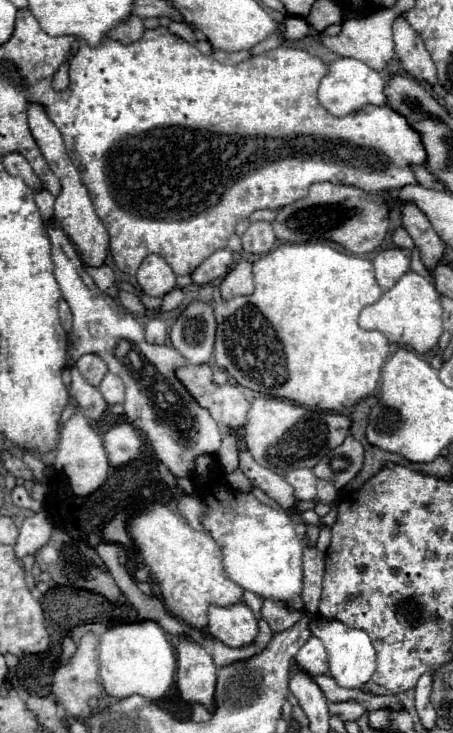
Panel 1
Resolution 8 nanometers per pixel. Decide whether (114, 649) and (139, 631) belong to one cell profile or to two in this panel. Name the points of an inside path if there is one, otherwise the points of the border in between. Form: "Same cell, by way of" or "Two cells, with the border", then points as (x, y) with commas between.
Same cell, by way of (125, 641)

